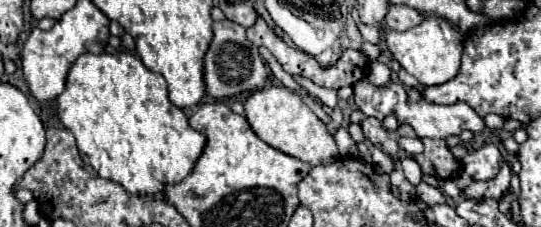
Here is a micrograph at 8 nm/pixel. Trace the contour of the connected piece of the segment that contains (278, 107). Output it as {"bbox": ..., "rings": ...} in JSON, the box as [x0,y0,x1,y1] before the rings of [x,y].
{"bbox":[245,85,339,167],"rings":[[[271,85],[265,89],[257,89],[249,95],[249,99],[245,101],[245,117],[249,121],[249,125],[253,127],[253,131],[271,147],[297,157],[305,163],[309,163],[311,167],[315,165],[329,165],[333,161],[337,161],[339,151],[335,145],[333,135],[329,133],[327,125],[303,103],[303,99],[289,91],[283,85]]]}

